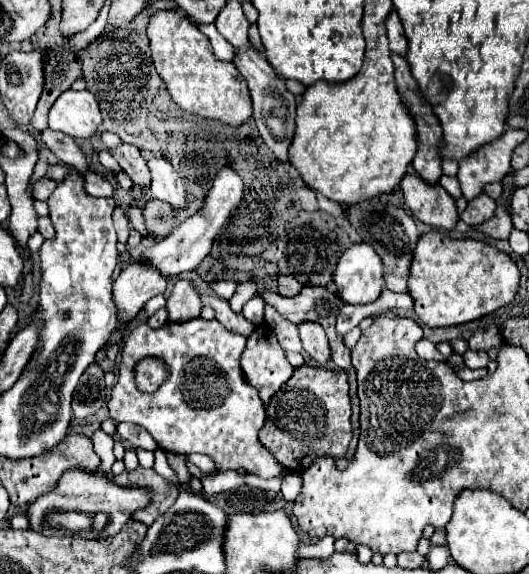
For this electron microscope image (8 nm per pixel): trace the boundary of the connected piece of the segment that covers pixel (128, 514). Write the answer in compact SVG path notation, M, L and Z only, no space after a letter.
M76 467L66 471L66 475L58 479L54 491L40 495L34 503L30 503L26 509L26 515L28 515L32 531L44 533L44 535L70 535L68 529L54 527L54 523L50 521L50 515L66 513L66 511L102 511L108 515L110 527L112 527L108 529L108 537L114 537L132 519L132 513L146 507L148 503L150 503L150 491L142 487L120 487L100 471L82 471Z

